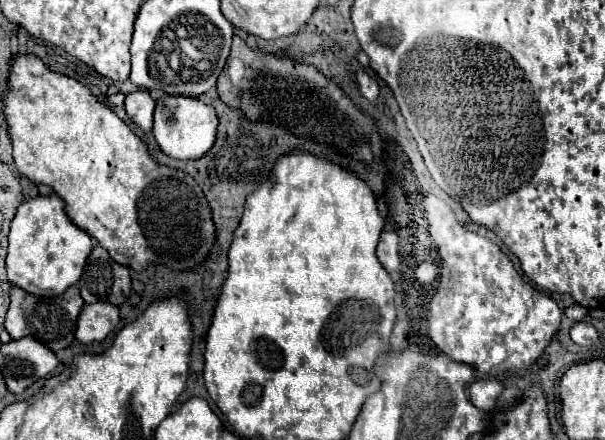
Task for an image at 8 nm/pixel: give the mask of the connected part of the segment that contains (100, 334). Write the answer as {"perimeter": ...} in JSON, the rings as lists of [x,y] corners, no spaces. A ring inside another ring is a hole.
{"perimeter":[[[111,302],[85,304],[77,320],[75,338],[81,344],[101,342],[105,340],[107,334],[111,334],[117,328],[119,328],[119,308],[115,304]]]}

